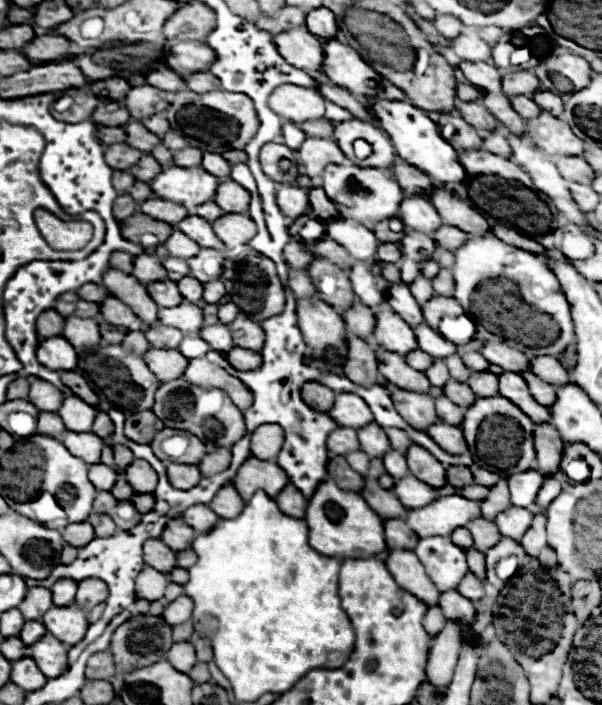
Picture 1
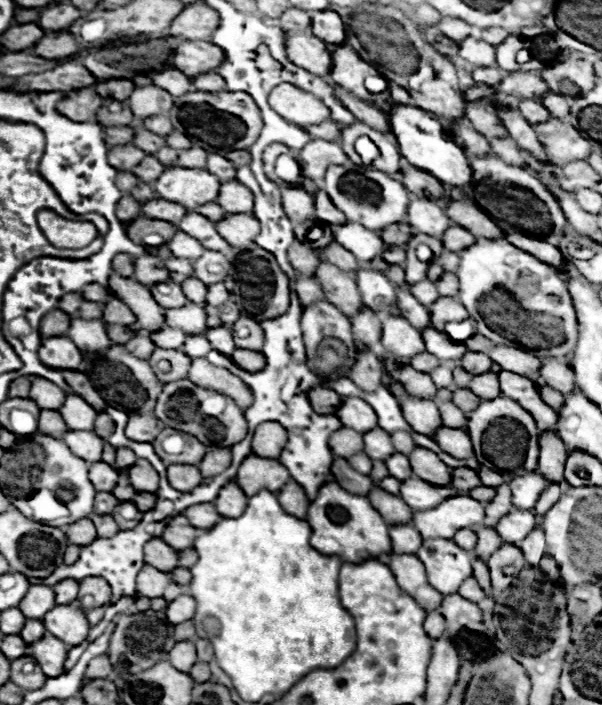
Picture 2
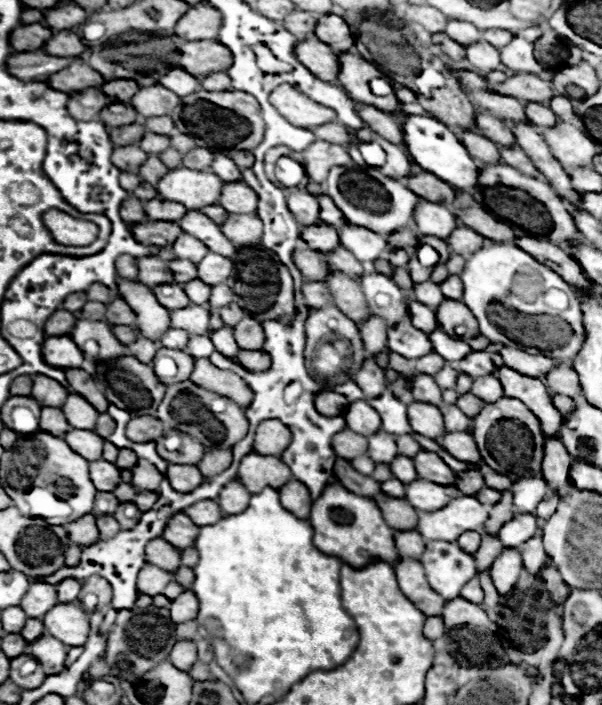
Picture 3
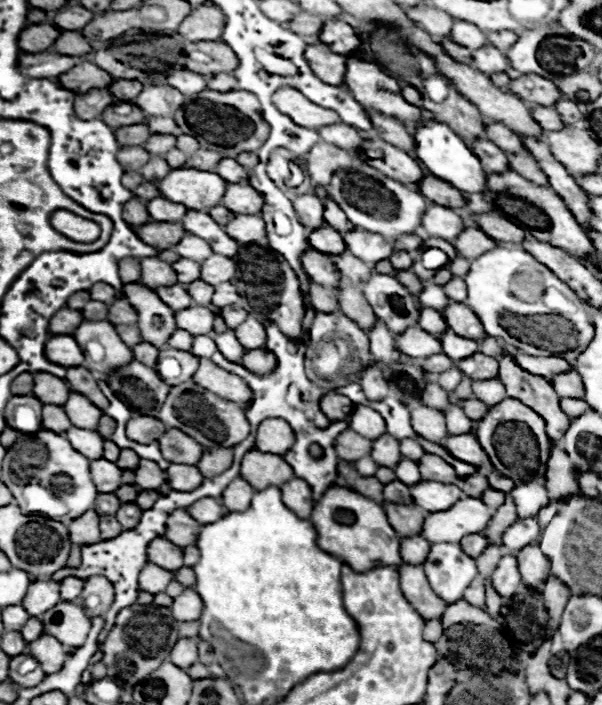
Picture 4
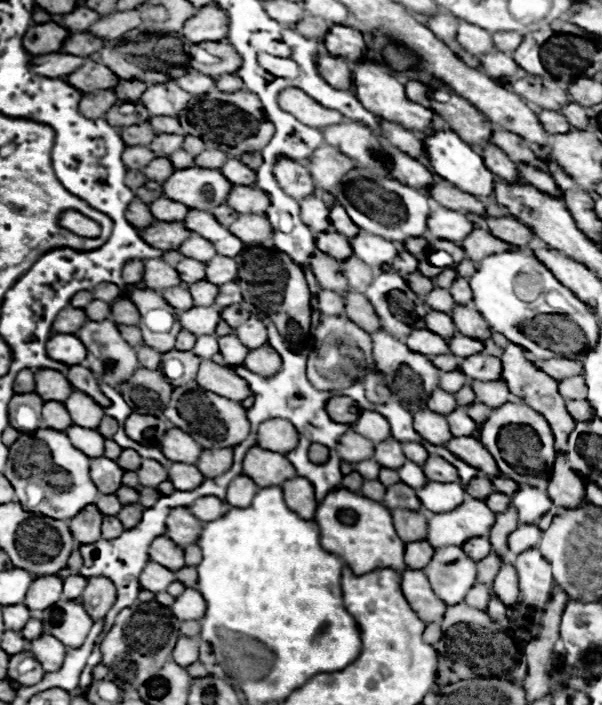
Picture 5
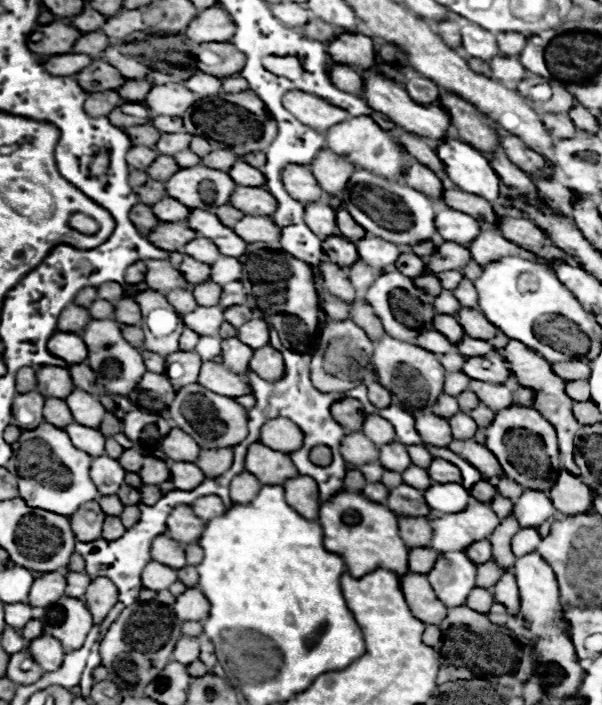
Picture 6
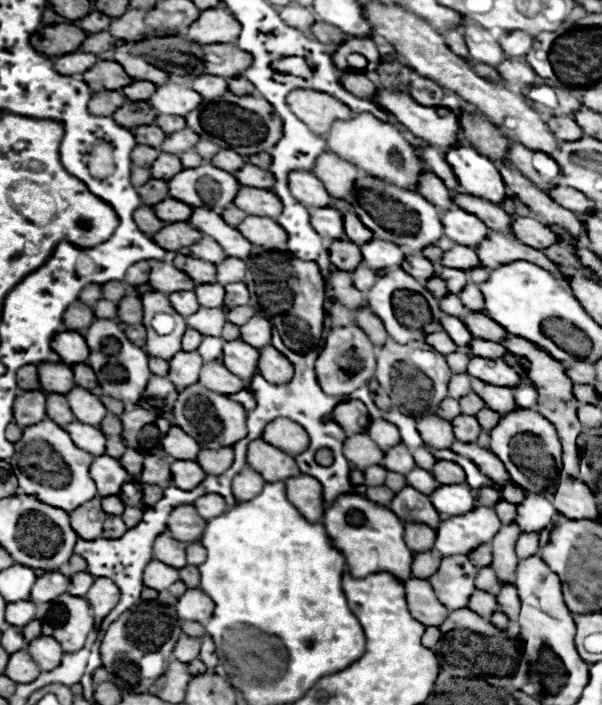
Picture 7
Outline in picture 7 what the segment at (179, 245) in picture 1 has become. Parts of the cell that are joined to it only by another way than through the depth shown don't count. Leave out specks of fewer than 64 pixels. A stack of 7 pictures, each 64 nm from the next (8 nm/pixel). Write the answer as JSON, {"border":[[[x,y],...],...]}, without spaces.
{"border":[[[204,236],[200,242],[194,242],[194,244],[190,246],[190,252],[192,252],[194,258],[204,260],[204,262],[212,262],[212,264],[222,262],[224,256],[226,256],[224,250],[220,248],[220,244],[214,242],[214,240],[208,238],[208,236]]]}

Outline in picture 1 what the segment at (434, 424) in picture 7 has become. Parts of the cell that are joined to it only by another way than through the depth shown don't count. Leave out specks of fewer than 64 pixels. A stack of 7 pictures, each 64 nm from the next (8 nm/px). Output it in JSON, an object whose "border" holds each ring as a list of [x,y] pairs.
{"border":[[[394,388],[388,394],[390,394],[392,404],[398,410],[398,414],[416,430],[426,432],[430,422],[438,420],[436,408],[434,408],[434,398],[430,394],[412,392],[412,390],[404,390],[404,388]]]}

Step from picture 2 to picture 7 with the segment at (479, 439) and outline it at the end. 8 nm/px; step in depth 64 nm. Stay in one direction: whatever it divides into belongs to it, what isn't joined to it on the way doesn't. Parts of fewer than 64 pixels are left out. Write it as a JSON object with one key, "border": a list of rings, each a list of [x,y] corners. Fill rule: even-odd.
{"border":[[[516,408],[508,414],[500,414],[498,424],[490,430],[490,450],[504,462],[510,480],[522,486],[526,492],[538,494],[538,492],[556,490],[556,482],[560,476],[562,448],[554,424],[550,424],[538,412]],[[514,466],[518,466],[518,472],[514,472]]]}

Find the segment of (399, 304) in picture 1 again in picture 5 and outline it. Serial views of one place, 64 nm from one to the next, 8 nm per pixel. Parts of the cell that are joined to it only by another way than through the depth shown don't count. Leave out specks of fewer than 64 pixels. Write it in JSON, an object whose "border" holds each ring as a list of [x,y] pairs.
{"border":[[[430,310],[428,318],[424,318],[424,324],[428,330],[432,330],[434,334],[440,334],[442,338],[450,338],[454,334],[452,318],[448,318],[448,314],[444,314],[444,312]]]}

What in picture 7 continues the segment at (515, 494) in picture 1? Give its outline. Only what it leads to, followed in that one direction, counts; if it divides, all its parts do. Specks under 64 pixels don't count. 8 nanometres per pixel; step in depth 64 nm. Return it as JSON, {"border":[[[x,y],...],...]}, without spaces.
{"border":[[[526,494],[524,500],[516,506],[516,524],[522,530],[540,532],[550,524],[554,514],[556,510],[548,494]]]}

